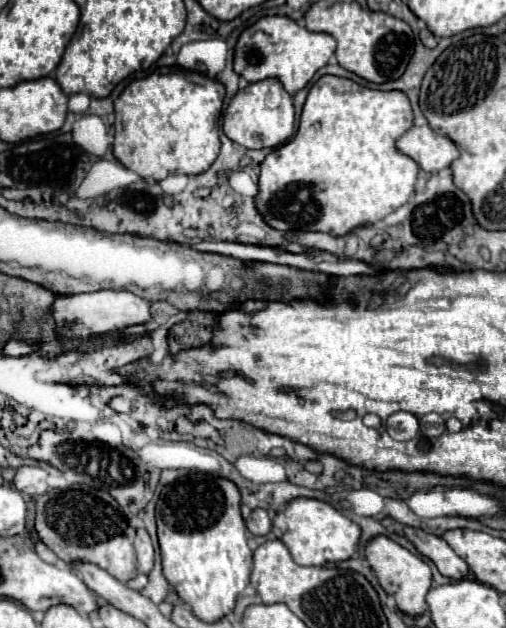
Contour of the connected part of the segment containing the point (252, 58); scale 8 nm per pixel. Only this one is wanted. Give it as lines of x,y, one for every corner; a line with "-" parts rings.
265,16
241,32
235,46
233,68
247,82
277,78
285,90
295,96
323,68
335,52
335,38
329,34
309,32
287,16

